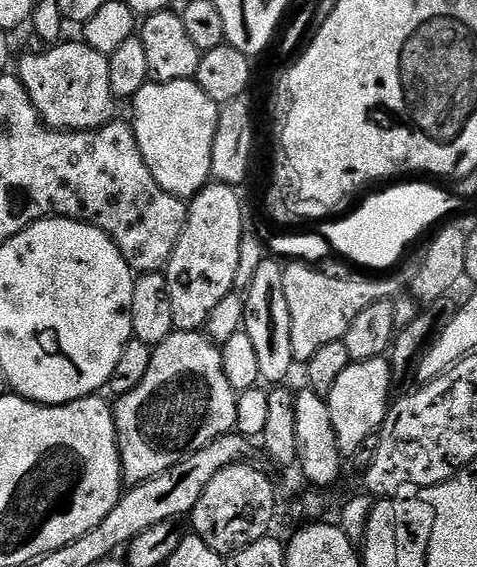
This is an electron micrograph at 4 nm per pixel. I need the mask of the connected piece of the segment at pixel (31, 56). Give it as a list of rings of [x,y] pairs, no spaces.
[[[67,39],[48,49],[51,49],[48,53],[27,53],[17,61],[17,76],[29,91],[43,121],[53,129],[72,133],[89,133],[92,129],[110,125],[116,116],[117,98],[111,89],[108,54],[93,51],[93,47],[79,39]]]

